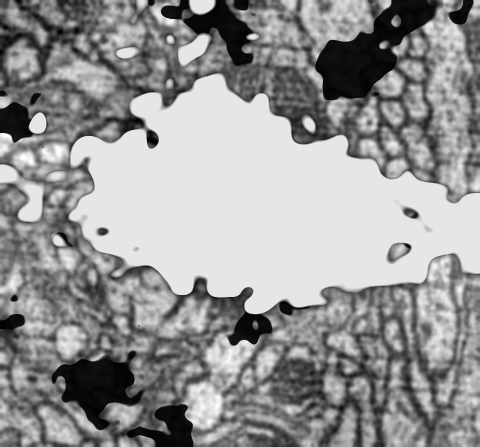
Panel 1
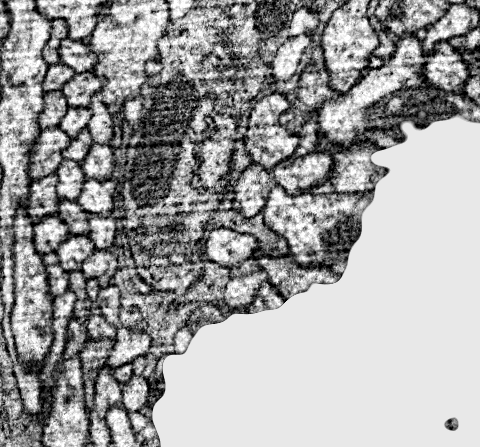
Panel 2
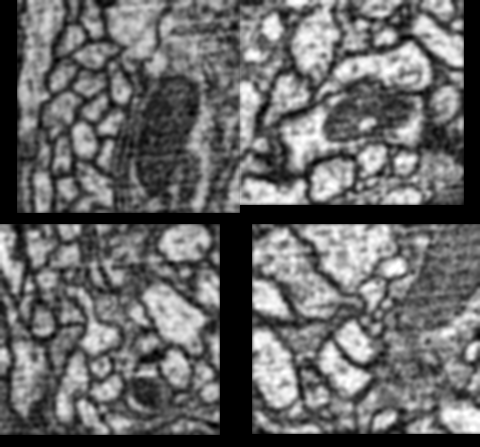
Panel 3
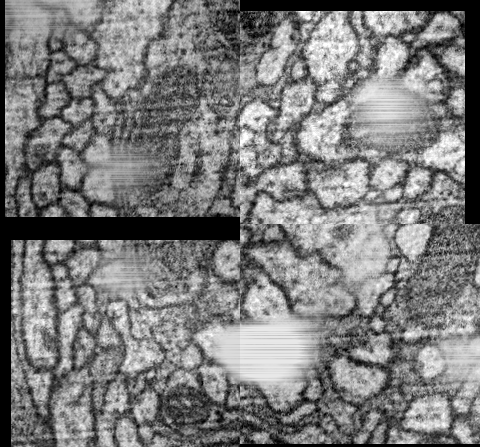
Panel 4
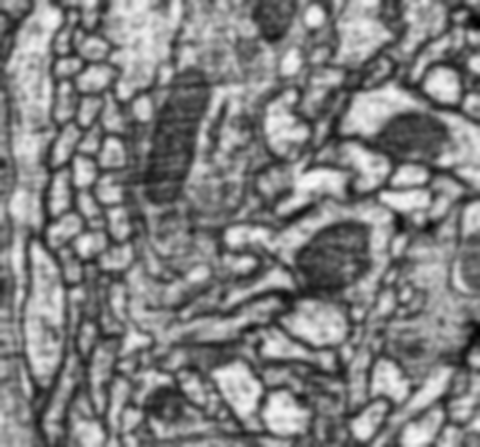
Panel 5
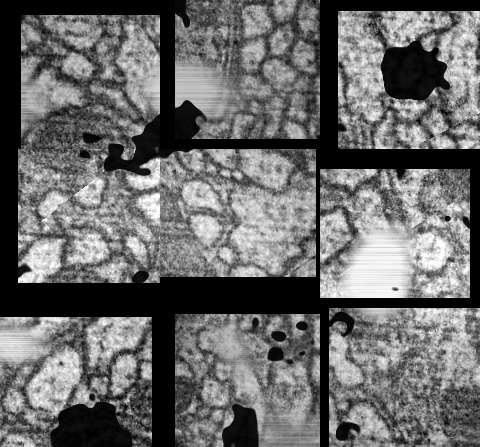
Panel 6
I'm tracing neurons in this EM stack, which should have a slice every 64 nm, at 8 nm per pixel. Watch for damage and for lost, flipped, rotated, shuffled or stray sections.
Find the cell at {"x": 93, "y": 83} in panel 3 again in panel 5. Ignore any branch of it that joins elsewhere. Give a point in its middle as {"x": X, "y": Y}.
{"x": 89, "y": 107}

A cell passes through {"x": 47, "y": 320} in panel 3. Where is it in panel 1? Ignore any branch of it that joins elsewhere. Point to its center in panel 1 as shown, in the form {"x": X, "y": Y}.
{"x": 392, "y": 332}

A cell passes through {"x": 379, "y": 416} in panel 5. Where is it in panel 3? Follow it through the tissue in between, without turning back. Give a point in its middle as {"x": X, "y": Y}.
{"x": 349, "y": 381}

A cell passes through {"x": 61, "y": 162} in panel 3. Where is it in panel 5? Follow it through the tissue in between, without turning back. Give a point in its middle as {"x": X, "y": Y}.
{"x": 59, "y": 199}

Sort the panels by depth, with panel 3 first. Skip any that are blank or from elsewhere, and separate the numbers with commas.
3, 6, 4, 2, 1, 5

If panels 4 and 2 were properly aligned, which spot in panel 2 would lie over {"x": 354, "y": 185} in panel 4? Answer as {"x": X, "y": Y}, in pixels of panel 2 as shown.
{"x": 369, "y": 175}

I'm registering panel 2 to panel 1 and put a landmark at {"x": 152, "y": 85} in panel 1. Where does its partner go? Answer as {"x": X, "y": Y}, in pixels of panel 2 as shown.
{"x": 318, "y": 95}

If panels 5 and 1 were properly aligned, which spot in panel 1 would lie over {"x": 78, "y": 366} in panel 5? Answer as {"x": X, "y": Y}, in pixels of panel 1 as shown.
{"x": 401, "y": 370}

